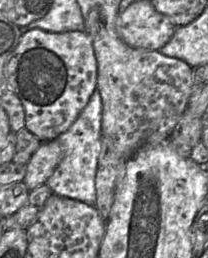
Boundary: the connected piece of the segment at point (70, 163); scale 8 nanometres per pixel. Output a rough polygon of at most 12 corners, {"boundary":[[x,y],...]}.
{"boundary":[[95,89],[67,131],[46,185],[95,206],[102,99]]}

